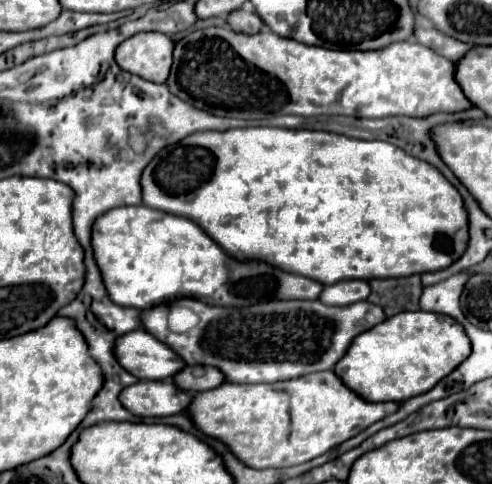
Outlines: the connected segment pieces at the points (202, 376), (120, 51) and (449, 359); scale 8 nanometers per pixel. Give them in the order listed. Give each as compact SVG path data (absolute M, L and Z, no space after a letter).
M186 366L180 374L172 376L172 382L176 382L180 390L192 390L196 394L220 386L224 382L224 374L212 366Z
M142 32L124 40L116 48L116 62L122 70L138 74L150 82L164 84L172 66L172 40L160 32Z
M400 312L382 324L358 334L344 358L336 362L336 376L368 402L404 402L434 388L444 376L470 356L464 328L436 312Z

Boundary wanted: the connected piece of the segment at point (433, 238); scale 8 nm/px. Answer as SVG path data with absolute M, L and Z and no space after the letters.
M234 128L228 132L194 132L180 140L174 146L166 146L152 158L152 162L144 168L142 178L142 204L160 212L168 212L174 216L188 218L196 222L230 258L240 262L260 260L268 262L290 274L300 274L312 278L324 286L336 284L340 280L372 280L372 278L400 278L412 274L424 274L434 270L444 270L452 262L456 262L466 246L468 246L468 216L464 210L464 202L458 190L428 162L412 158L404 154L404 150L396 150L394 144L388 142L366 142L354 140L348 136L318 132L318 130L290 130L290 128Z

